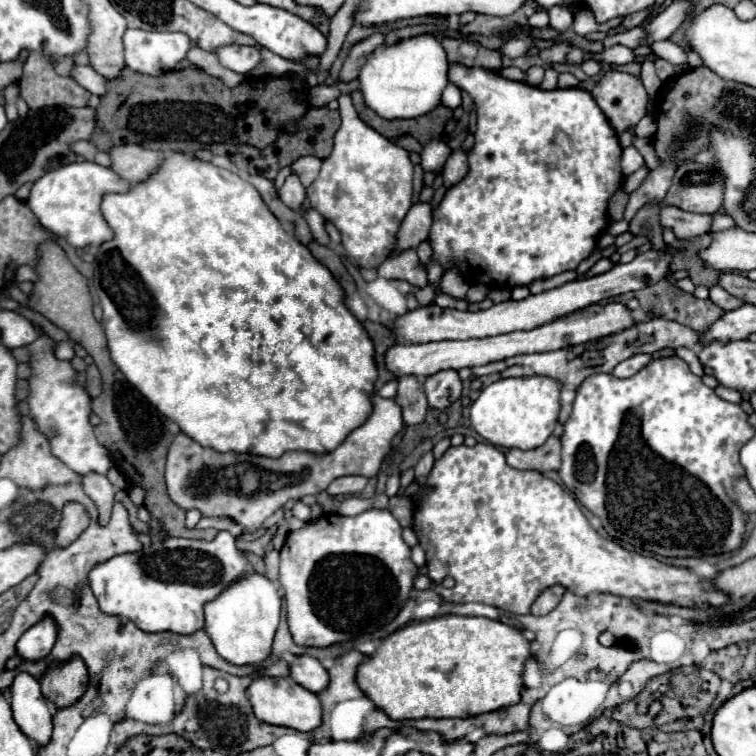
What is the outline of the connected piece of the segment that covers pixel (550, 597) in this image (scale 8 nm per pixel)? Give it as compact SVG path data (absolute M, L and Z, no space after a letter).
M553 586L553 588L547 588L531 606L531 614L537 614L537 616L545 616L549 614L563 598L565 594L565 588L563 586Z

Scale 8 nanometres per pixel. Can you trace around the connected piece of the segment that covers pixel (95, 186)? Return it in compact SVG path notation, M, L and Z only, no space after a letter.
M83 160L65 164L55 172L45 172L39 180L35 180L25 204L31 208L43 228L51 230L55 236L65 238L71 246L99 246L113 238L113 232L101 214L101 198L109 192L127 192L129 188L131 184L115 176L111 168Z

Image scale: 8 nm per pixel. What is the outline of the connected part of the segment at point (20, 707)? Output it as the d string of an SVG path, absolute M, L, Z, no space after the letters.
M19 672L11 684L11 710L17 726L35 740L39 746L45 746L53 730L53 714L47 706L45 696L41 694L37 678L27 672Z

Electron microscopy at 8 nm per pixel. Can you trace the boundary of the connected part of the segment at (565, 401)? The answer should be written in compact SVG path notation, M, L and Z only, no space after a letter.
M563 386L563 388L561 388L561 412L559 412L559 422L561 422L561 424L569 418L573 400L575 400L575 390Z

